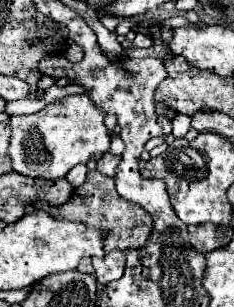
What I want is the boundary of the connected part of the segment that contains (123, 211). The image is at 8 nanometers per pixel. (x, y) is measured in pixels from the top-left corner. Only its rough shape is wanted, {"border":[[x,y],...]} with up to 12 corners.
{"border":[[89,171],[53,219],[103,231],[105,251],[139,249],[153,219],[111,177]]}

